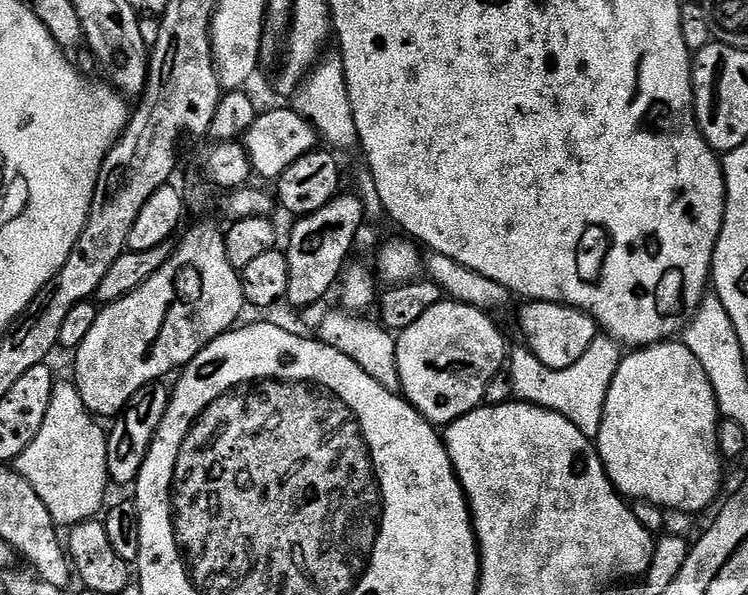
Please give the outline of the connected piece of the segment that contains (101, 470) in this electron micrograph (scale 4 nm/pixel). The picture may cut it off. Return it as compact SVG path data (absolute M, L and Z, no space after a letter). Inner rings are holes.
M57 379L46 418L42 418L42 430L34 434L34 442L14 461L16 473L34 486L34 494L46 502L50 518L61 529L70 530L75 524L97 519L105 511L104 495L110 489L109 433L100 424L103 423L82 402L75 383L71 379Z

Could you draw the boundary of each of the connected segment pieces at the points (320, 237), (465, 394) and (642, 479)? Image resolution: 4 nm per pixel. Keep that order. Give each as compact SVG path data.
M341 194L335 196L322 210L309 216L299 217L295 221L292 233L288 236L286 255L290 266L290 286L286 297L287 303L296 308L308 308L316 304L328 291L337 287L342 273L349 263L348 255L356 244L356 235L360 227L366 224L364 204L359 195Z
M451 298L430 306L414 326L396 336L396 353L398 354L398 374L400 375L400 392L409 404L413 404L434 426L447 426L462 418L468 412L484 404L486 386L505 367L504 359L510 356L508 344L500 333L500 328L483 312L483 307L469 302L463 304Z
M682 342L650 344L647 348L636 348L629 352L632 353L629 356L627 353L621 359L618 370L610 382L610 390L606 394L606 406L602 414L601 429L598 430L598 434L594 439L596 451L599 452L602 458L606 474L609 480L612 481L612 485L616 487L616 491L629 501L645 500L657 504L659 508L673 512L686 512L689 514L704 512L715 502L716 495L720 492L720 483L724 480L724 467L726 467L725 461L718 450L718 426L722 417L720 408L716 405L714 386L710 386L710 378L706 378L706 370L702 370L702 362L698 362L698 358L694 358L694 354L690 354L690 350Z

